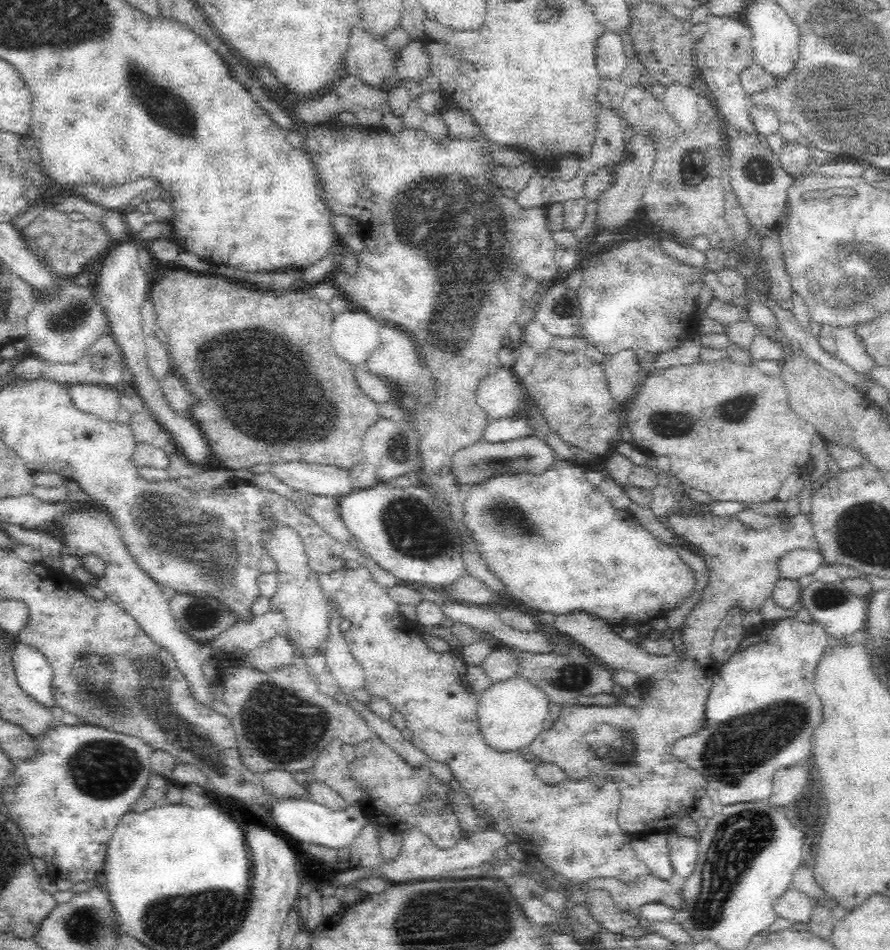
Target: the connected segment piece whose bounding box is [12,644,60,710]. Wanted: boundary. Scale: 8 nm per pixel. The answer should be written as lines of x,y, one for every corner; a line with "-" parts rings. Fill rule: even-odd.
26,644
14,648
14,674
18,686
44,708
58,708
54,698
54,670
44,656
30,650

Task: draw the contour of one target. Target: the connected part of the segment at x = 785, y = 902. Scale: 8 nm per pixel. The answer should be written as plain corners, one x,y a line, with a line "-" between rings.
792,888
780,896
774,904
774,914
778,918
784,918
788,922
794,924
810,924
812,920
812,914
814,914
814,902
800,894
800,892
794,892

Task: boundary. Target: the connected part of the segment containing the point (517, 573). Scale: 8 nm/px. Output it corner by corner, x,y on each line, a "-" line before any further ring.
556,460
546,472
542,474
528,474
528,472
498,472
492,474
484,480
478,480
474,484
470,484
468,494
464,498
464,522
466,528
470,532
470,538
476,542
478,554
482,556
482,562
486,562
488,570
504,584
504,590
508,596
520,600
526,606
538,608
540,612
550,612
554,616
566,616
572,612
584,612
590,616
596,616
612,626
620,626
620,628
642,628
646,624
650,624
656,618
666,618
670,612
680,610
686,606
686,602
692,598
692,594
696,592
696,584
698,584
698,576
694,572
694,568
680,556
680,552
664,542
658,542
648,530
644,530
638,520
628,512
628,510
616,510
608,504
608,498
604,498
598,490
594,490
590,486
590,482
584,476
584,470
580,466
572,466
570,462
564,460

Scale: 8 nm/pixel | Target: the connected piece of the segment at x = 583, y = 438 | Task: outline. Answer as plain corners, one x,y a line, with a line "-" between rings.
552,348
544,356
538,356
532,374
522,382
534,406
538,406
542,418
548,422
548,428
556,432
562,442
594,456
614,450
614,442
620,438
622,408
612,400
600,364
592,364
582,350
564,354

